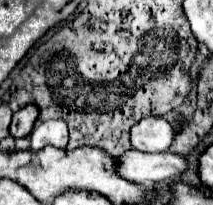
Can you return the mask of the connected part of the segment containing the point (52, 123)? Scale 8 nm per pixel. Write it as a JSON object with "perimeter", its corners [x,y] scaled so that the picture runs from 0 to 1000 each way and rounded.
{"perimeter":[[[207,585],[169,595],[141,644],[141,722],[188,732],[207,712],[310,722],[319,702],[319,615],[300,585]]]}

